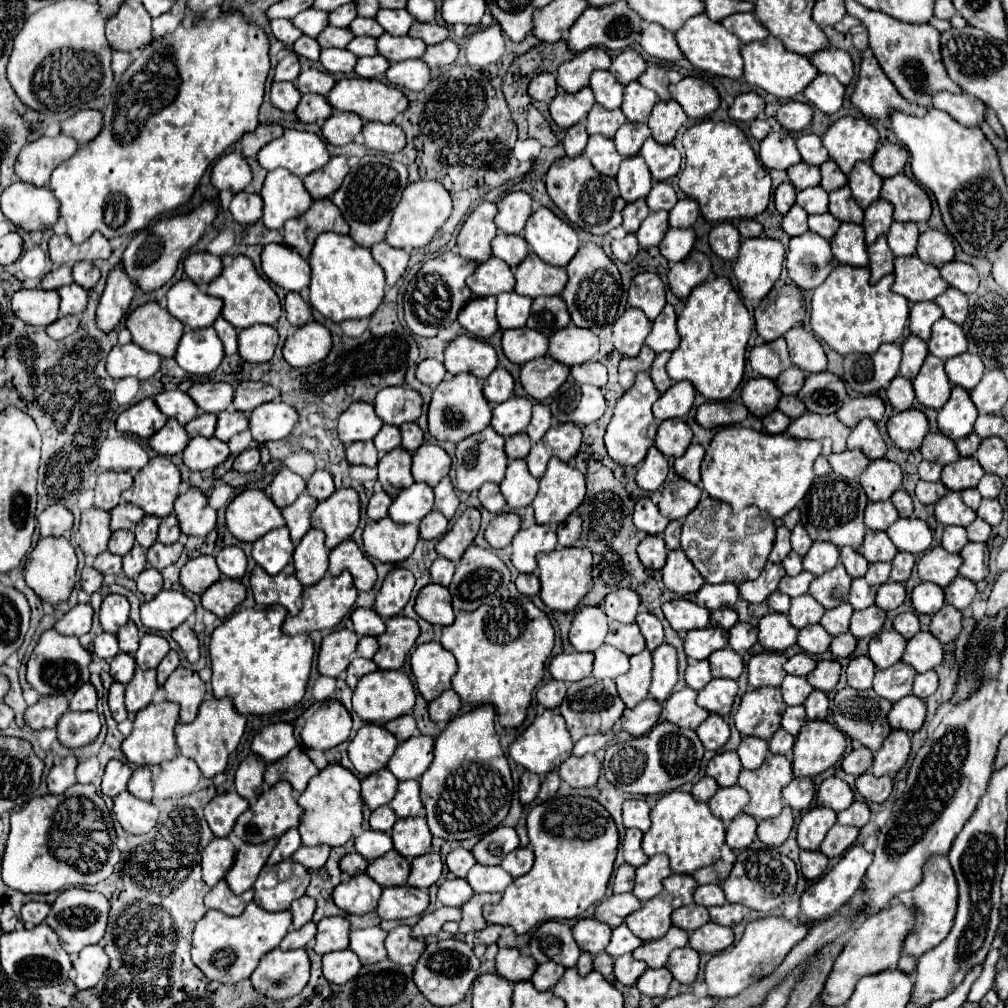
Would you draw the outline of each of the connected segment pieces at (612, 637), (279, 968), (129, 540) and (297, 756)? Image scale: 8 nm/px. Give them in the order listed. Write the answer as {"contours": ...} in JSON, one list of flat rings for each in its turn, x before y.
{"contours":[[[610,622,606,644,616,646,628,656,634,656,646,648,642,644,642,632,638,624,620,624,620,622]],[[270,950,250,976,258,994,284,1002,302,992,310,978,310,960,306,950]],[[120,530,120,532,112,532,112,538,108,542,108,550,112,554,118,554,118,556,124,556,126,552,132,550,132,546,136,544,134,540,134,534,130,530]],[[296,746,288,756,284,756,284,760,276,760,276,762,268,764,268,768,264,772,264,782,268,786,272,786,280,780,286,780,292,784,292,788,296,792,304,792,310,778,316,774,318,774,318,768,306,756,306,750]]]}

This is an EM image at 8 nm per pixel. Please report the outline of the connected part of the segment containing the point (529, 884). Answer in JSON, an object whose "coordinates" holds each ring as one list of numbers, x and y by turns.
{"coordinates":[[562,796,558,800,548,800,544,804,534,806,528,814,528,838,530,838,530,846,536,856,532,870,516,878,506,888,498,904,484,906,484,918,488,924,508,924,516,930,516,934,524,934,532,926,546,922,546,920,576,918,588,906,600,902,608,888,612,866,616,860,616,852,618,852,618,830,608,810,600,806,596,800,584,798,584,796]]}

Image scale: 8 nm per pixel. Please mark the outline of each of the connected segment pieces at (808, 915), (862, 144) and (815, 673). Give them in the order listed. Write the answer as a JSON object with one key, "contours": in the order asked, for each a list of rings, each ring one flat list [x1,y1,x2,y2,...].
{"contours":[[[854,844,852,848,848,848,848,852,840,858,840,862,828,874,824,874,820,880,816,880,812,886,808,886,806,892,802,894,802,898,800,898,802,922,820,920,822,916,840,910,856,894,856,890,860,888,864,872,868,870,870,864,872,864,872,854,866,852,862,844]],[[844,116,828,128,822,144,840,170,848,174,856,162,868,162,874,156,878,138,878,130,866,118]],[[820,660,806,678,816,690,830,692,838,684,840,672,842,672,842,668,840,668,838,660]]]}

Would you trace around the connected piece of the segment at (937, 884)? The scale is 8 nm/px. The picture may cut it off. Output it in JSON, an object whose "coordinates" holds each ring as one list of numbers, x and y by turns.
{"coordinates":[[936,856,936,860,928,864,928,872,924,872,924,880,912,892,902,892,898,900,916,910,916,928,908,934,904,942,904,950,910,956,918,958,930,948,936,948,952,930,952,922,956,916,956,906,958,906,958,886,956,886,956,878,954,878,948,858]]}

